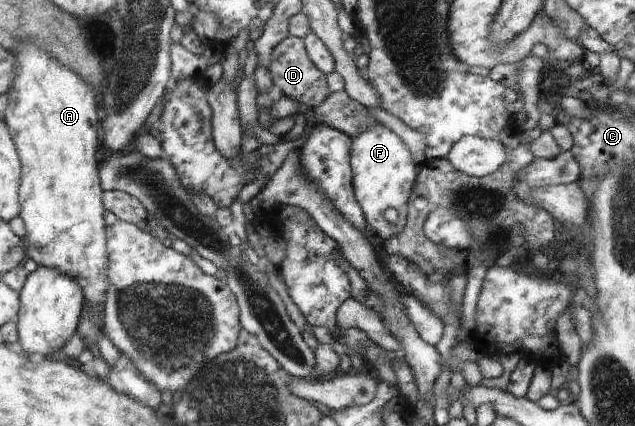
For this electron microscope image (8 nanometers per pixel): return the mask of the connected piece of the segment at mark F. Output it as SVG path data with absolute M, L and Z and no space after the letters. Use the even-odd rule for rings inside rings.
M376 123L352 139L350 166L355 198L366 222L383 240L398 236L405 228L409 196L415 186L419 168L413 161L409 148L395 132ZM389 208L397 212L395 222L389 223L385 219L384 212Z

